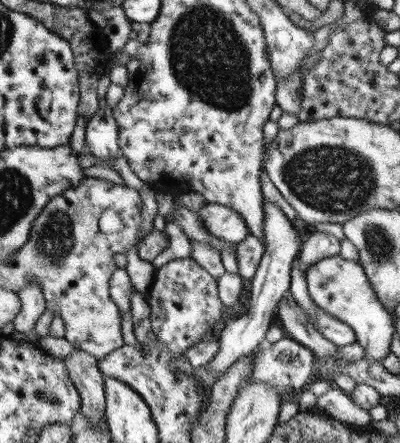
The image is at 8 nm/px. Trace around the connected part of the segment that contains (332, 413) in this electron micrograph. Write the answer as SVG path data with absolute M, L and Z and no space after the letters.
M332 386L325 394L317 396L315 408L323 410L329 417L343 422L343 424L366 423L369 420L367 410L361 410L359 407L352 405L348 393L341 391L336 386Z

